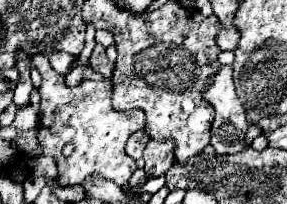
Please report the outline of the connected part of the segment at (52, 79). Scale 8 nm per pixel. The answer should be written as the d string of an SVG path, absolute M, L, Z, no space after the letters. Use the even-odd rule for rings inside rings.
M45 51L45 53L35 53L33 55L33 67L39 69L43 81L39 87L39 125L37 125L37 143L41 153L39 155L51 155L57 161L57 181L59 185L83 185L89 177L101 177L101 179L111 179L117 185L123 185L129 181L131 173L137 169L135 159L131 159L125 153L125 141L133 131L143 129L145 125L145 114L141 109L131 109L131 111L119 112L111 107L111 83L109 81L91 81L85 79L77 87L67 87L65 79L61 73L57 73L51 65L49 59L57 51ZM71 143L73 153L63 155L63 147Z

